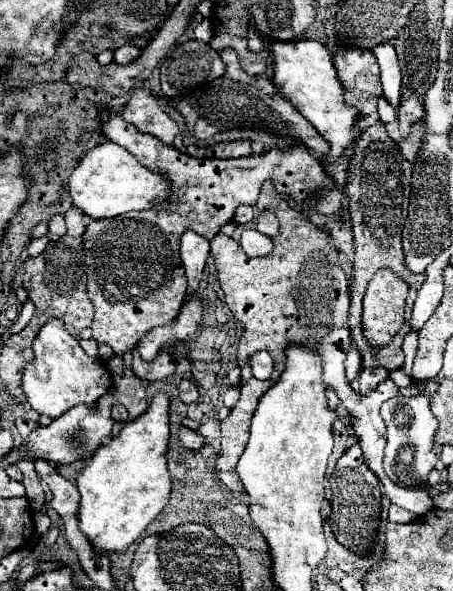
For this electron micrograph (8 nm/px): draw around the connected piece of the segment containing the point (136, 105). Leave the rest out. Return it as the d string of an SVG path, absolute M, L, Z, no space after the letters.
M136 88L122 112L122 118L134 124L140 132L148 132L156 136L162 144L172 144L174 136L178 134L176 122L162 110L156 98L150 92Z

